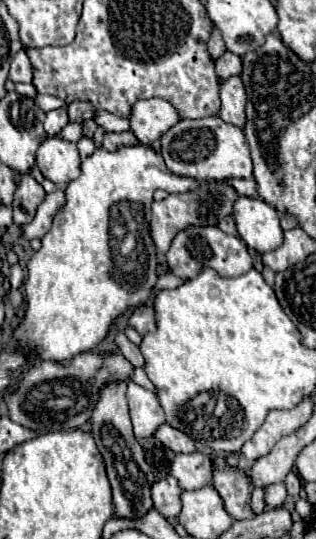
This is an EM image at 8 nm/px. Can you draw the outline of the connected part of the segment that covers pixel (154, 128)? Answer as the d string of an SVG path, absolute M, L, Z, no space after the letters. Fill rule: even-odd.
M163 98L137 100L131 106L131 116L129 116L131 132L137 136L141 144L151 144L179 120L181 118L177 110L173 110L173 106Z

